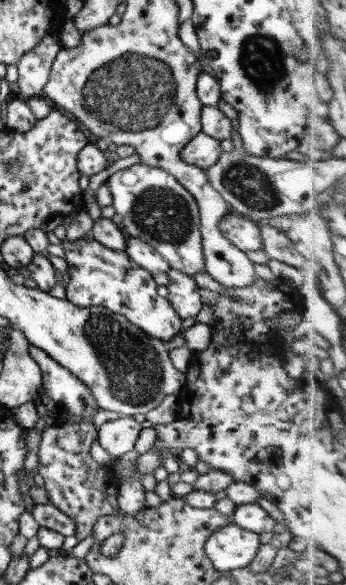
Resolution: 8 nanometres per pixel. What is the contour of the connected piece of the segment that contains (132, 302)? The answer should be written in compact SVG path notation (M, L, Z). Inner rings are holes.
M80 238L74 242L64 240L57 249L67 262L68 272L63 277L64 288L66 289L66 299L72 304L80 306L80 308L88 308L88 306L104 307L116 314L125 316L132 324L138 326L146 332L146 334L158 338L163 341L170 341L182 326L182 318L176 314L176 310L172 308L167 298L158 296L155 280L148 270L142 268L137 262L134 262L127 252L124 250L110 250L106 246L102 246L100 242L96 242L94 238L90 241Z

